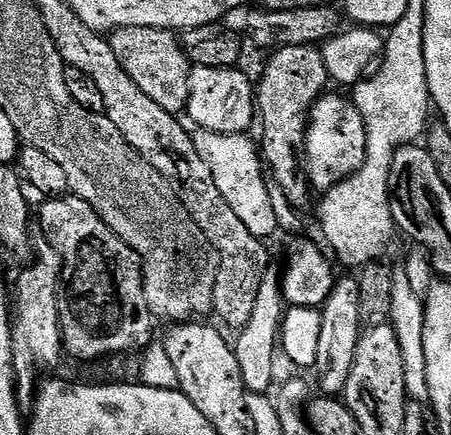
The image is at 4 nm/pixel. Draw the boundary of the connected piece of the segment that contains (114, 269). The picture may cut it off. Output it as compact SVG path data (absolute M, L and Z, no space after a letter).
M64 195L62 197L49 197L42 202L44 205L37 209L37 221L43 224L43 229L47 232L46 240L54 245L59 253L59 258L63 260L63 278L59 280L59 326L61 327L61 335L63 336L63 348L66 356L76 357L79 361L95 361L98 357L110 359L120 355L128 355L127 353L138 354L140 351L146 350L147 346L152 344L151 324L153 318L149 311L149 303L145 299L145 291L143 290L143 266L139 264L139 256L128 247L127 244L111 230L109 226L101 219L101 215L97 215L97 211L93 211L93 207L89 207L89 203L85 203L85 199L74 195Z

